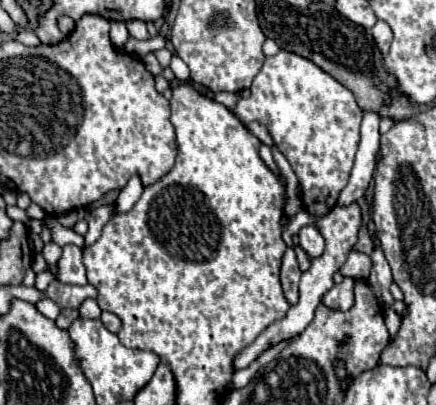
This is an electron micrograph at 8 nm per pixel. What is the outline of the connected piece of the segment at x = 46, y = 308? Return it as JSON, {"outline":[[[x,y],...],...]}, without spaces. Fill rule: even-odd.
{"outline":[[[42,298],[42,300],[36,304],[36,308],[38,308],[40,314],[44,314],[44,316],[50,318],[50,320],[54,320],[54,318],[58,316],[58,312],[60,312],[58,304],[56,304],[54,300],[50,300],[50,298]]]}

